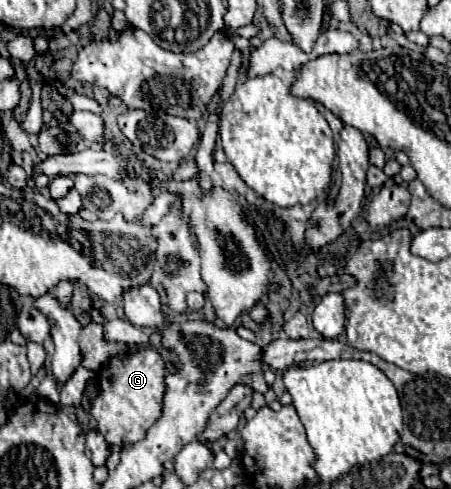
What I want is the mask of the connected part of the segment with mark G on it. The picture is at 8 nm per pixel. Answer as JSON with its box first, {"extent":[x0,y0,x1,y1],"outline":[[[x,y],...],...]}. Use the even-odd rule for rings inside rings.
{"extent":[90,349,168,445],"outline":[[[138,349],[120,357],[112,357],[108,361],[108,369],[112,375],[106,379],[106,393],[100,393],[94,399],[90,413],[98,423],[98,431],[110,445],[136,443],[144,439],[146,431],[162,413],[162,397],[166,391],[164,377],[168,369],[162,357],[152,349]]]}

